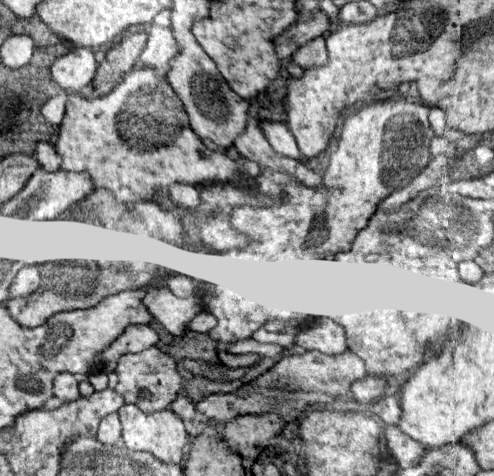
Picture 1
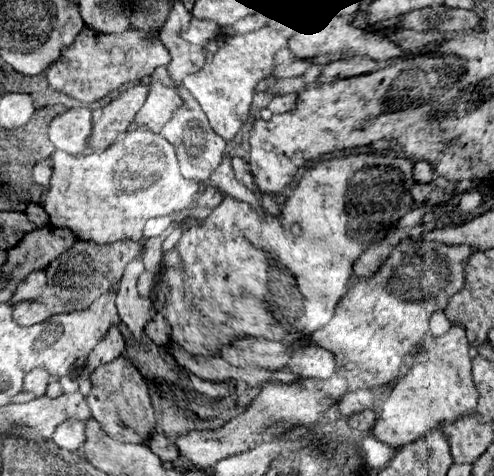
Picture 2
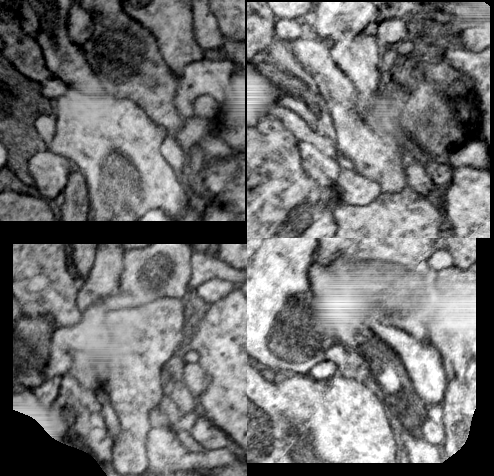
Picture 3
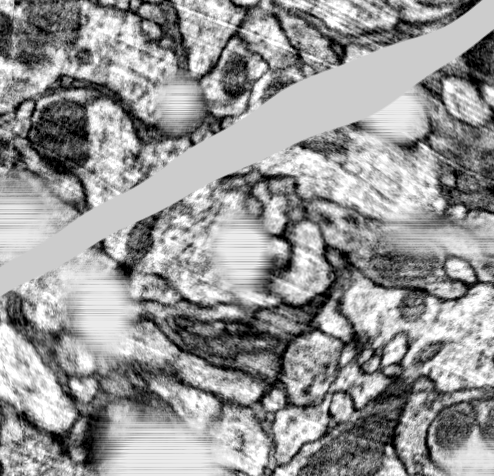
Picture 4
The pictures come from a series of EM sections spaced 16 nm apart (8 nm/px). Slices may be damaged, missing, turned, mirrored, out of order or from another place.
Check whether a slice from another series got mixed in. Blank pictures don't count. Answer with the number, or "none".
none

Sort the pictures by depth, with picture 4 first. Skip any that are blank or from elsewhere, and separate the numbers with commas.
4, 2, 3, 1

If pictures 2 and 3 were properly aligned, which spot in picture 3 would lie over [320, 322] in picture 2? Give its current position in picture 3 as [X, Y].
[330, 222]

